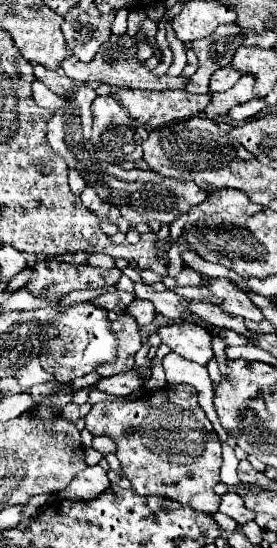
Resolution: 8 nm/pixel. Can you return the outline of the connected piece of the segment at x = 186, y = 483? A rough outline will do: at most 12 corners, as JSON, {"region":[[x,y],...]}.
{"region":[[189,384],[91,406],[141,496],[212,515],[219,436]]}

